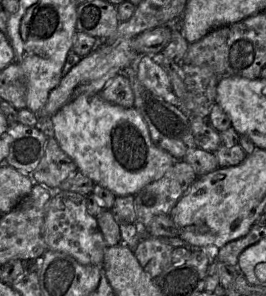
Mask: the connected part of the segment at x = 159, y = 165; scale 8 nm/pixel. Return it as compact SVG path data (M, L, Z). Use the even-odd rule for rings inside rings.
M100 94L81 95L64 105L51 118L51 128L60 148L76 164L78 171L116 197L135 195L147 184L158 180L178 161L156 146L143 117L135 107L124 108L101 98Z

